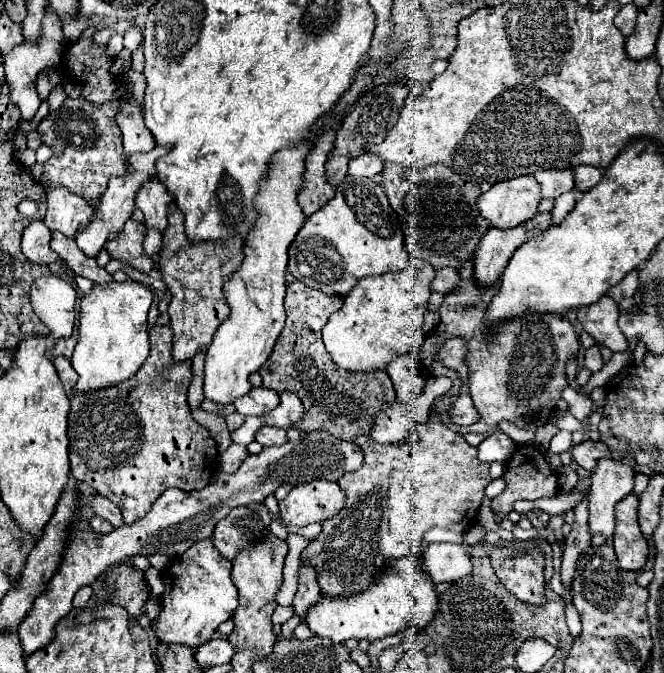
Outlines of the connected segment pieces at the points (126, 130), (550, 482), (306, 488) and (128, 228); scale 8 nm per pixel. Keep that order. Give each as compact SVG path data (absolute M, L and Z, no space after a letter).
M130 96L120 100L120 112L116 114L116 122L124 136L124 160L126 168L130 168L130 156L136 152L148 152L154 148L154 138L150 130L144 126L142 104Z
M518 444L512 458L506 462L506 472L502 478L506 480L506 490L498 494L490 506L496 516L506 516L508 512L512 512L516 500L538 500L556 496L558 492L558 476L546 462L546 454L540 452L534 444Z
M314 480L290 490L280 502L280 516L288 526L308 526L332 518L344 506L344 492L336 482Z
M128 220L124 224L122 232L118 234L118 238L108 242L104 248L114 260L120 260L120 262L148 274L152 270L154 262L144 250L144 236L146 236L146 226L142 222Z

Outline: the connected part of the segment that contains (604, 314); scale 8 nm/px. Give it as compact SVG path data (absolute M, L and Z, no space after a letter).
M608 296L590 306L578 308L578 320L584 332L612 352L624 352L628 348L628 340L618 328L618 306Z

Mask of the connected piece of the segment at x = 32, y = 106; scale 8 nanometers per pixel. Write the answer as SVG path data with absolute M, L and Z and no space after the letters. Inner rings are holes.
M46 10L44 22L42 22L42 38L40 38L40 42L38 44L20 44L8 56L4 56L4 70L6 70L6 84L10 88L10 98L12 98L12 104L20 108L24 120L30 120L38 112L40 96L36 92L36 78L38 78L38 72L42 68L60 64L62 48L64 48L62 40L64 40L62 26L60 26L56 14Z

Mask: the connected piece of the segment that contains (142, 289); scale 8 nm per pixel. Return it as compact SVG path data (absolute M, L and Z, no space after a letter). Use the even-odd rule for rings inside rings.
M112 282L110 286L94 286L80 304L78 344L72 354L72 366L78 372L74 394L86 394L116 386L130 380L150 354L146 316L152 306L152 292L140 282Z

